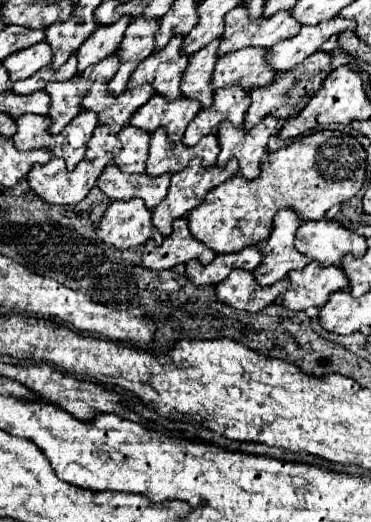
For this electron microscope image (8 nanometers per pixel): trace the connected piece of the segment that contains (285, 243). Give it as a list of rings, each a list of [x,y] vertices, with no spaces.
[[[279,211],[273,219],[271,235],[265,243],[261,243],[261,265],[253,271],[253,277],[257,277],[257,283],[261,287],[273,285],[275,281],[283,279],[291,269],[303,269],[309,263],[309,257],[297,253],[293,249],[293,237],[297,227],[301,225],[301,219],[293,211]]]

